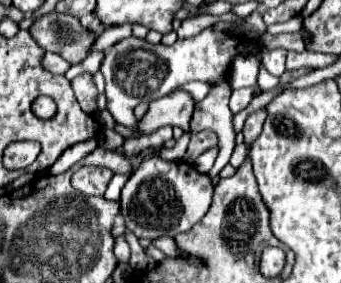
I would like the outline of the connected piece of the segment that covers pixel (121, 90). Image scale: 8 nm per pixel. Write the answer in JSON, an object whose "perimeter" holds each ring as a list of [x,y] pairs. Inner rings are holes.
{"perimeter":[[[212,27],[200,31],[198,35],[190,39],[178,39],[174,45],[166,47],[162,43],[152,45],[146,39],[128,37],[114,47],[106,49],[106,57],[102,61],[102,73],[106,79],[106,97],[108,97],[108,111],[120,125],[134,125],[134,107],[144,101],[144,97],[164,97],[170,91],[174,91],[178,85],[184,85],[188,81],[204,81],[212,85],[210,93],[204,99],[204,105],[196,105],[190,131],[198,133],[204,130],[214,131],[220,139],[220,159],[216,163],[216,175],[224,169],[228,163],[232,149],[234,149],[234,129],[232,129],[232,111],[228,109],[230,99],[230,85],[228,85],[228,73],[232,67],[234,57],[238,55],[240,41],[232,35],[226,35],[222,31],[214,31]]]}

